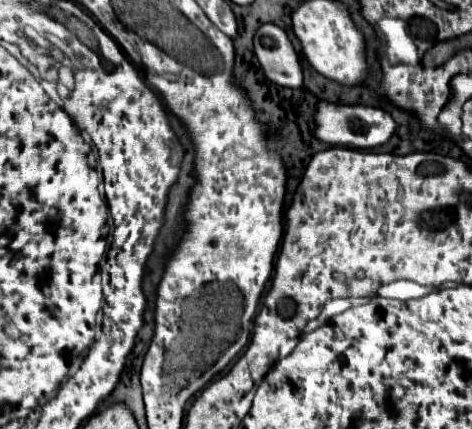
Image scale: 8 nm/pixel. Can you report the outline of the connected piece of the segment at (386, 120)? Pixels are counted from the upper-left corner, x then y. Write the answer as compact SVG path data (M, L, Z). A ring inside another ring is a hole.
M318 103L318 139L330 145L342 145L350 149L374 149L390 141L390 137L396 131L396 121L390 113L368 107L368 105L342 105L342 103Z

